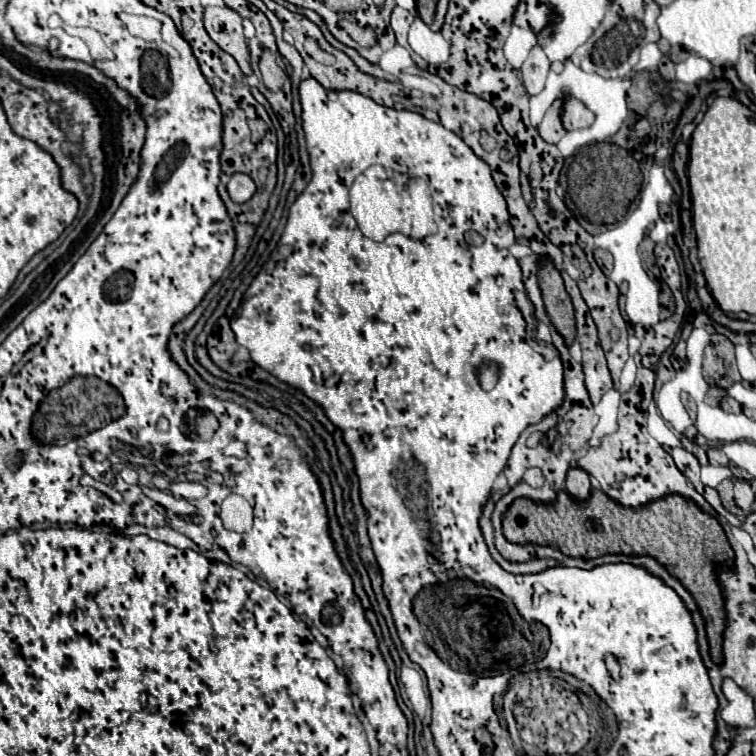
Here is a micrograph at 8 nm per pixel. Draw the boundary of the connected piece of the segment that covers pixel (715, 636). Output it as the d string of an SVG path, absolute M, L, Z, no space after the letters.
M561 491L553 503L535 503L531 499L515 499L503 519L507 541L527 545L551 545L567 557L595 559L607 553L615 555L649 555L657 559L683 587L693 595L707 629L709 653L713 663L723 663L723 631L727 623L725 599L719 585L719 571L733 567L733 549L717 523L695 503L679 495L669 495L641 509L625 509L613 503L603 491L593 491L587 503L577 503Z

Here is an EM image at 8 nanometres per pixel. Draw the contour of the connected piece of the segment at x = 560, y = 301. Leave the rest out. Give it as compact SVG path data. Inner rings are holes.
M543 261L543 267L539 271L539 285L541 285L547 315L553 327L557 329L557 333L565 339L565 345L569 347L575 339L573 305L571 305L571 297L565 291L559 271L553 269L549 261Z

